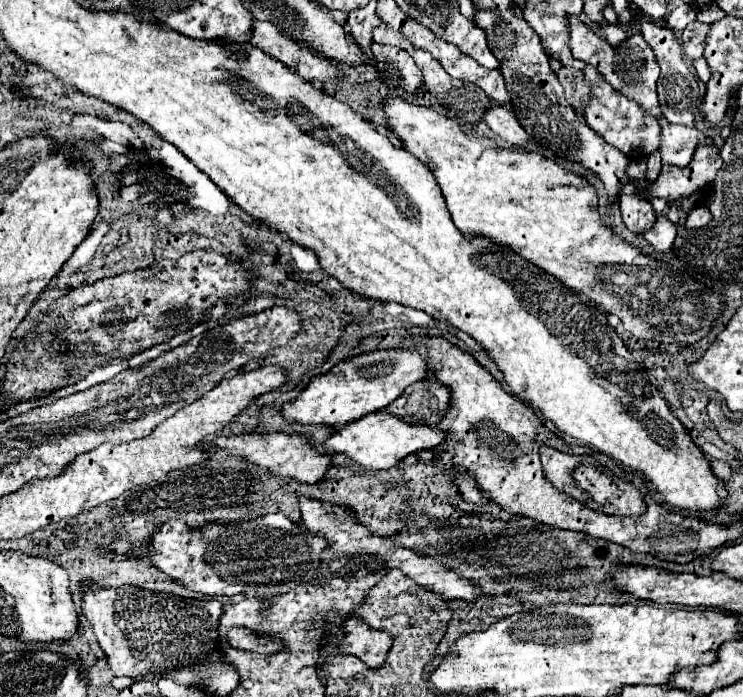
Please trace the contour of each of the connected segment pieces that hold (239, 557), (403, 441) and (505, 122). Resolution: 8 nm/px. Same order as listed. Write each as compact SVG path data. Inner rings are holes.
M266 514L256 520L244 522L210 522L202 528L190 528L186 522L168 520L158 530L152 532L148 540L148 556L152 564L162 570L172 580L180 582L182 586L208 594L208 596L254 596L260 600L268 600L280 594L294 590L300 584L322 584L320 576L320 554L328 548L324 536L312 534L304 522L292 522L284 514Z
M386 410L374 412L374 416L366 416L366 420L356 420L354 424L342 426L334 436L330 436L324 444L326 452L332 454L344 454L352 458L358 466L364 468L392 468L400 460L404 460L410 454L416 454L420 450L432 450L438 444L446 440L446 432L432 426L414 426L404 422L400 416L390 414Z
M490 104L484 112L484 120L492 128L492 132L508 144L520 144L526 138L524 128L518 124L518 120L514 118L514 112L510 108Z

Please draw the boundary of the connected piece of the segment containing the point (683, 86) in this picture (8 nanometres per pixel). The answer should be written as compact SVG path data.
M644 20L640 24L640 34L648 42L648 46L654 50L656 62L660 66L660 78L658 78L658 100L664 118L670 124L684 124L694 126L694 86L698 86L696 76L690 72L688 64L682 58L682 44L676 38L672 28L666 26L654 26L654 22Z

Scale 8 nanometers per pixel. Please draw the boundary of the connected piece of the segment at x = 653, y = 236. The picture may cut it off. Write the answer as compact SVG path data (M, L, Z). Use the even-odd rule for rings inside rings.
M658 216L656 224L644 236L658 252L666 252L666 250L670 250L672 242L676 238L676 224L670 222L666 216Z

